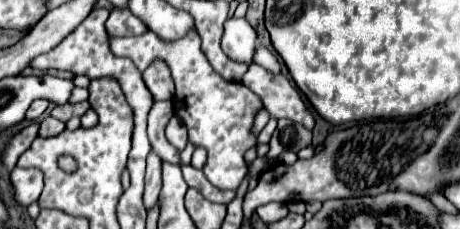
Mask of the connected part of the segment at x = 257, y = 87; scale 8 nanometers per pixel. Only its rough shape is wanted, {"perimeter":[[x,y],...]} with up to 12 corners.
{"perimeter":[[252,63],[242,83],[272,117],[314,127],[300,91]]}

